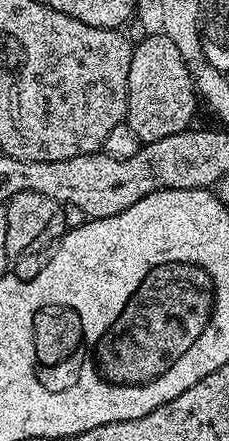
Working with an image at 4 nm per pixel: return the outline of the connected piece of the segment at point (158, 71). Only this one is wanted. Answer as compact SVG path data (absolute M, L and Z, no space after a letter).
M161 31L148 35L144 41L135 41L129 63L129 91L125 124L141 143L166 139L177 131L192 128L197 94L181 51Z

